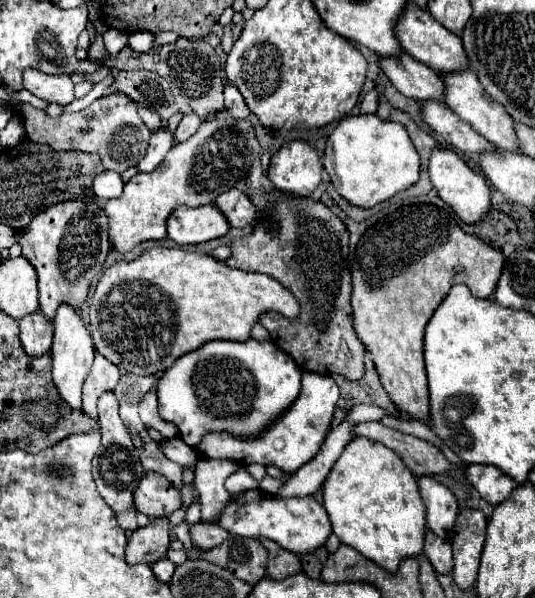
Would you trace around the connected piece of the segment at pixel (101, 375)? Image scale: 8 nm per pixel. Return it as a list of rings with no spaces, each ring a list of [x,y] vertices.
[[[97,353],[91,371],[83,383],[83,411],[91,417],[97,417],[99,395],[105,391],[113,391],[117,381],[119,381],[119,369]]]

